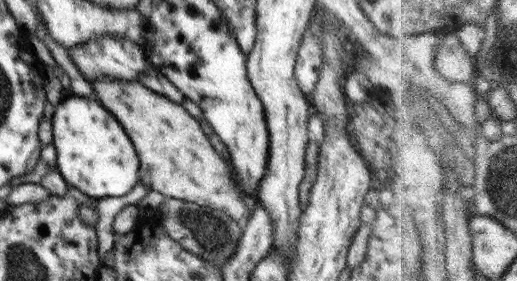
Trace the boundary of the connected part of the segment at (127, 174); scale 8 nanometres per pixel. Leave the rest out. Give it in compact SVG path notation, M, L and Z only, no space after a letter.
M68 96L56 105L51 123L57 152L55 167L69 186L91 199L100 200L108 196L124 196L140 180L140 161L131 138L98 100Z

